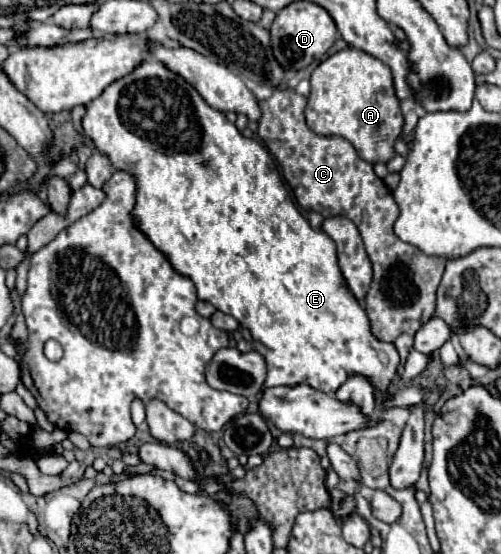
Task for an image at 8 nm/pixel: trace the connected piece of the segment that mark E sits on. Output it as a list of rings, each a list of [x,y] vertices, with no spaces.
[[[153,57],[141,61],[141,65],[137,65],[135,71],[131,71],[129,75],[111,83],[111,89],[105,89],[97,99],[93,99],[87,105],[87,111],[81,119],[81,127],[83,127],[85,135],[95,143],[97,151],[103,153],[117,171],[129,173],[129,177],[135,181],[137,193],[135,193],[135,207],[131,211],[135,227],[167,257],[167,261],[179,275],[189,277],[195,283],[199,301],[207,301],[215,309],[219,309],[227,315],[233,315],[239,321],[239,325],[243,325],[245,329],[251,331],[253,345],[257,343],[257,351],[267,359],[267,381],[264,383],[264,388],[277,387],[277,385],[285,385],[285,387],[309,385],[323,393],[331,393],[331,391],[337,391],[351,377],[351,373],[367,373],[367,378],[373,383],[375,389],[378,389],[375,390],[376,392],[387,392],[391,379],[397,375],[397,365],[399,365],[399,355],[397,355],[395,345],[377,341],[371,335],[371,327],[369,327],[365,309],[343,285],[333,239],[329,235],[325,235],[321,229],[313,229],[307,223],[307,219],[297,211],[297,207],[293,205],[293,201],[289,197],[289,191],[285,189],[285,185],[281,181],[281,175],[277,171],[273,157],[267,153],[267,149],[259,141],[243,137],[239,133],[239,129],[235,127],[235,123],[231,123],[225,117],[225,113],[209,107],[205,103],[205,99],[183,77],[169,71],[167,67],[163,67],[163,63],[159,63]]]

